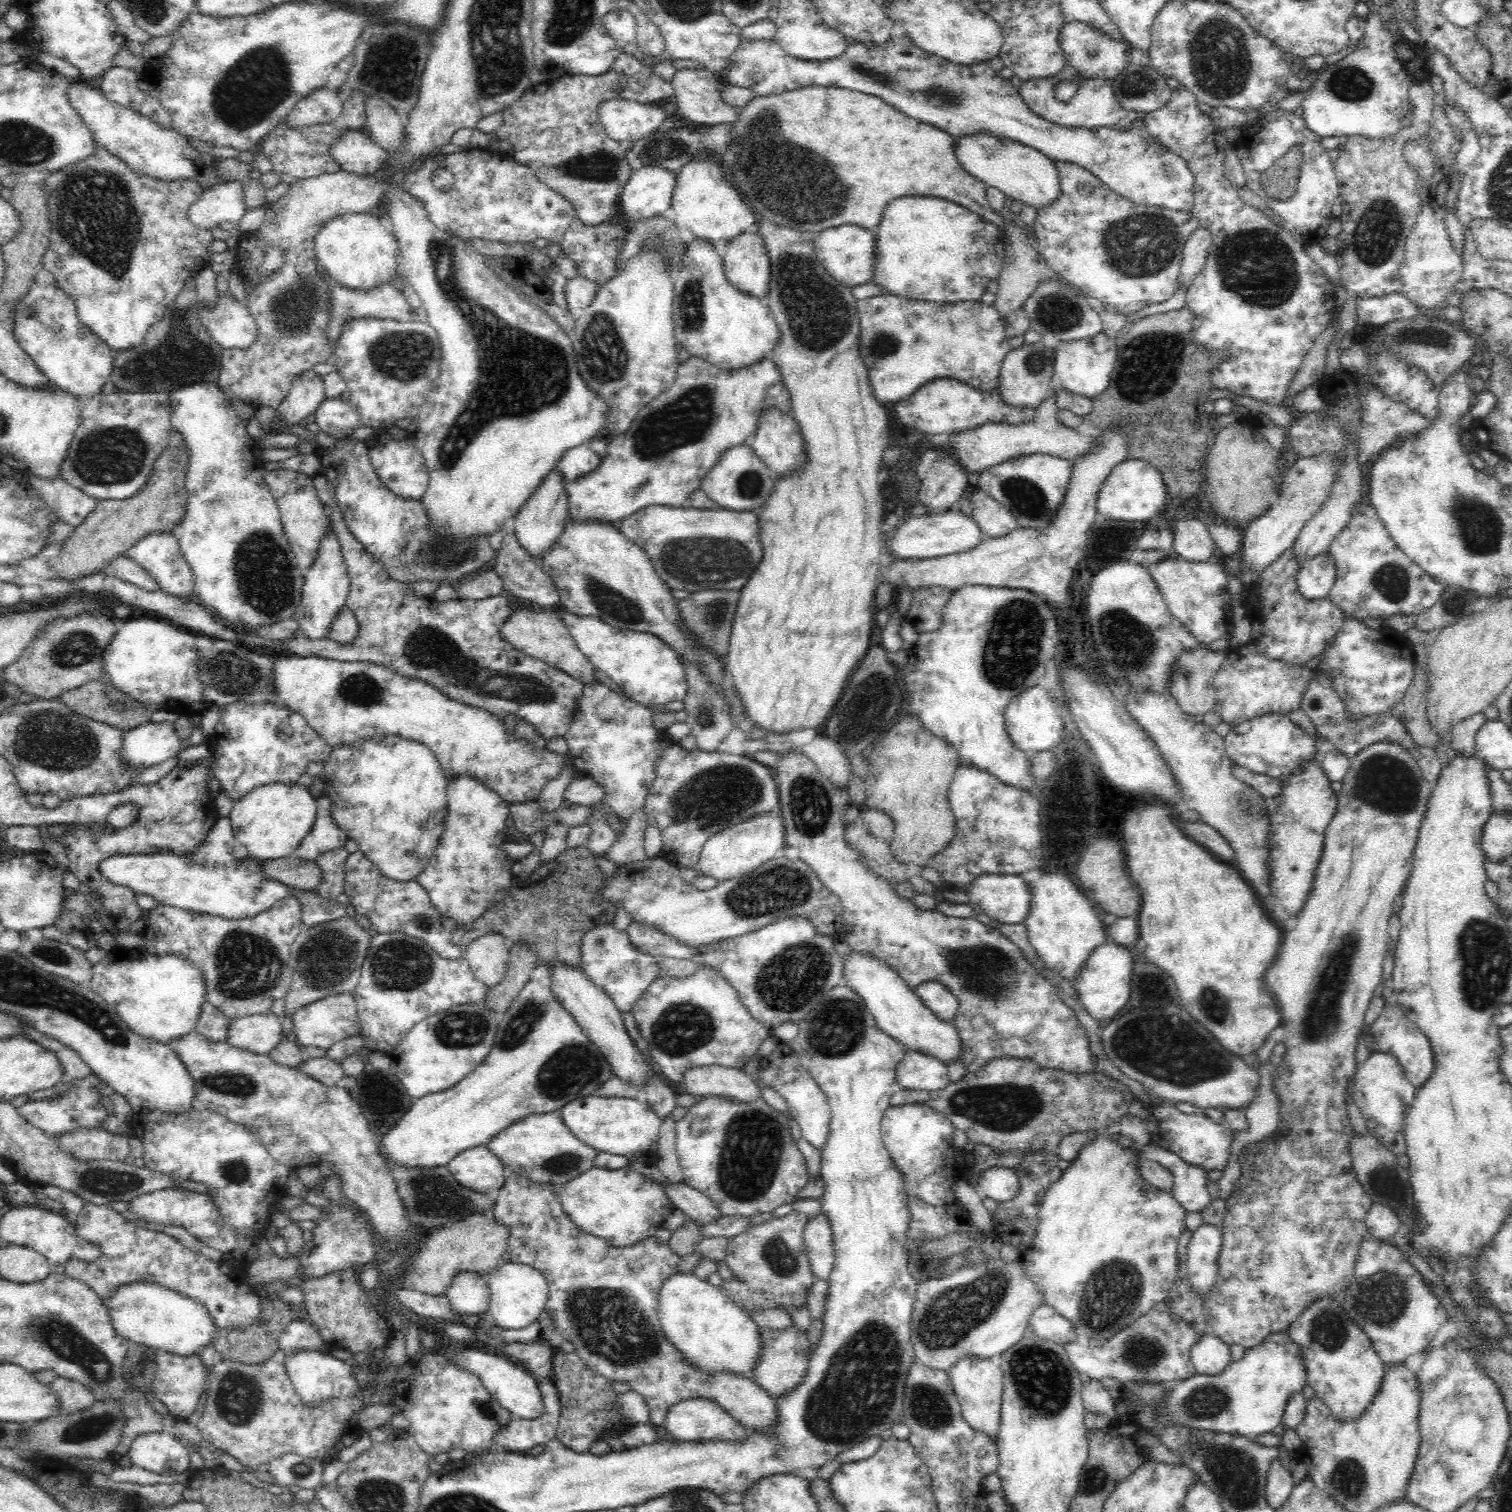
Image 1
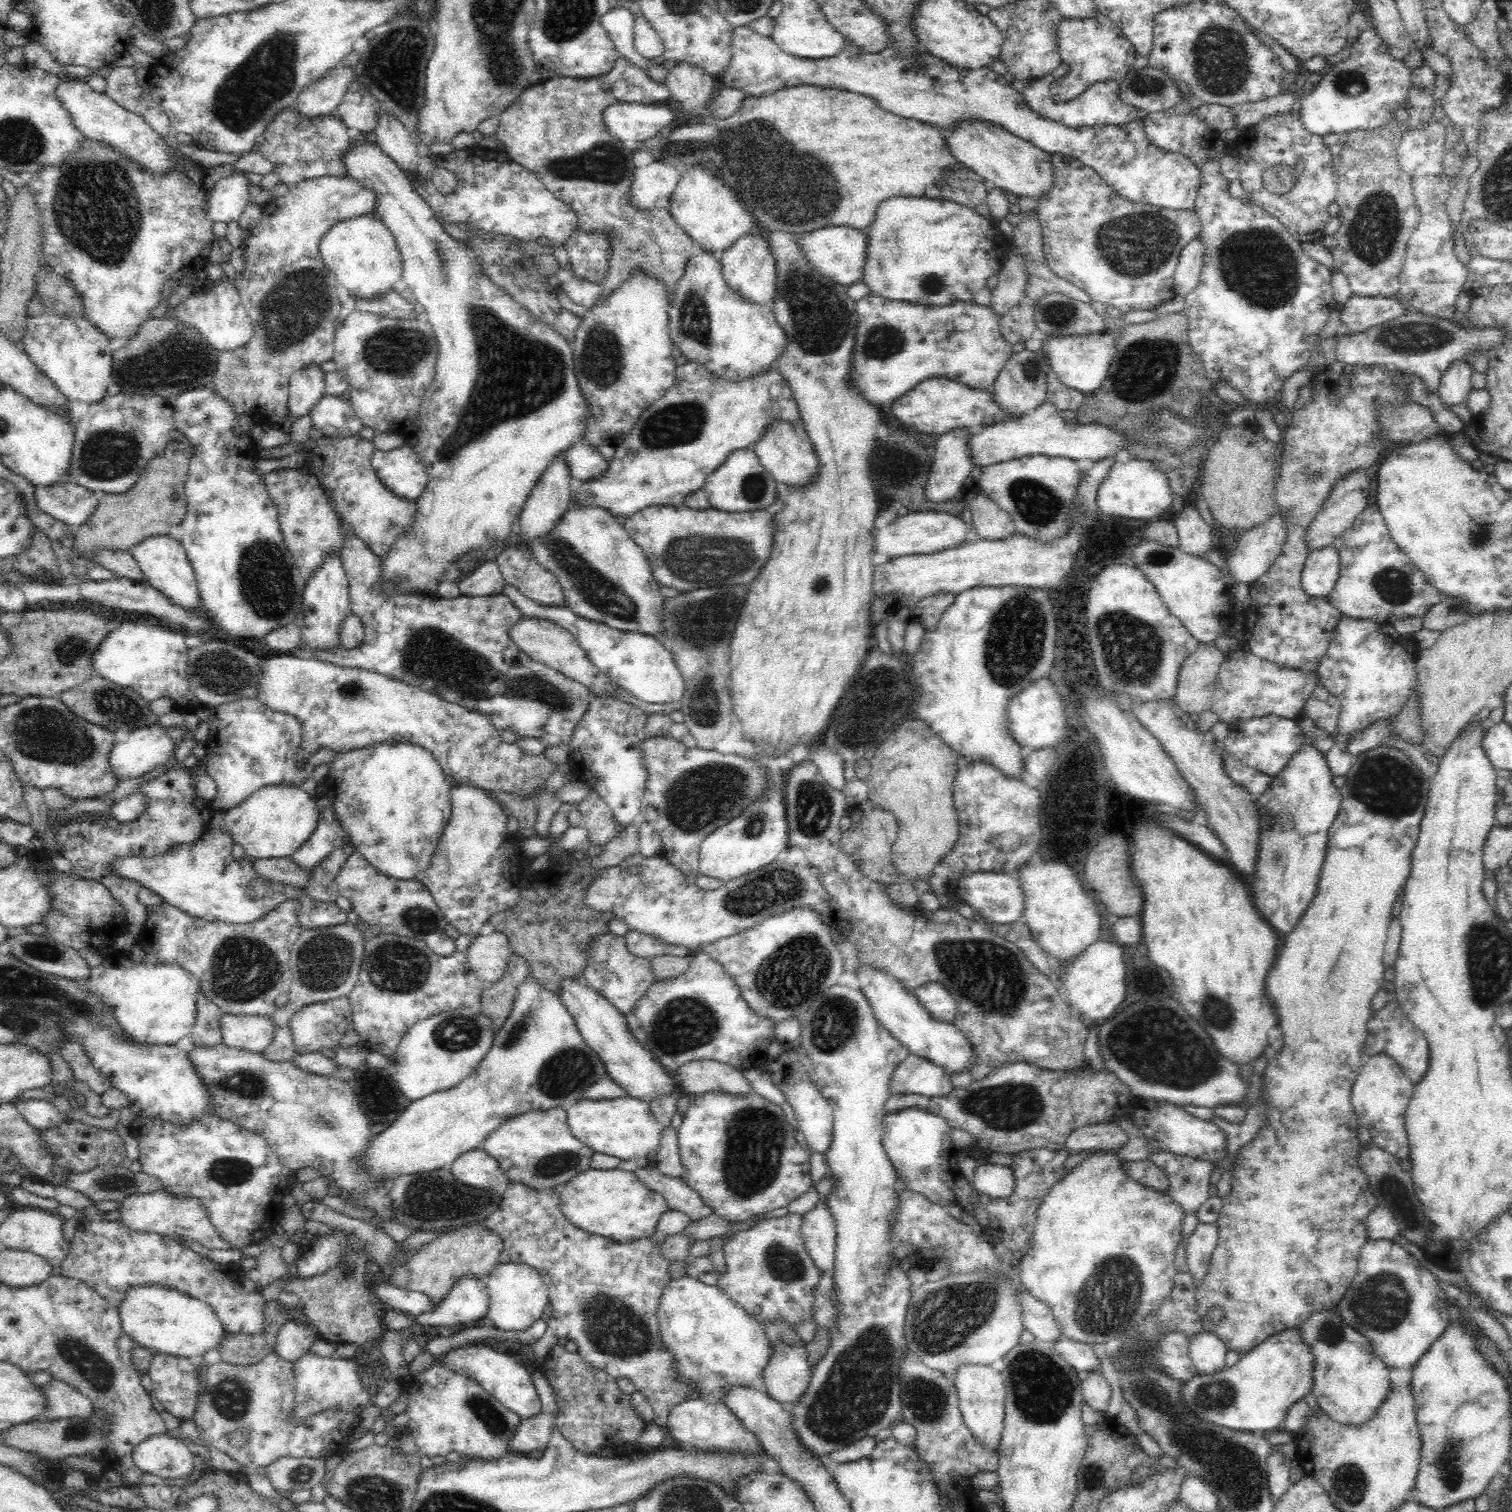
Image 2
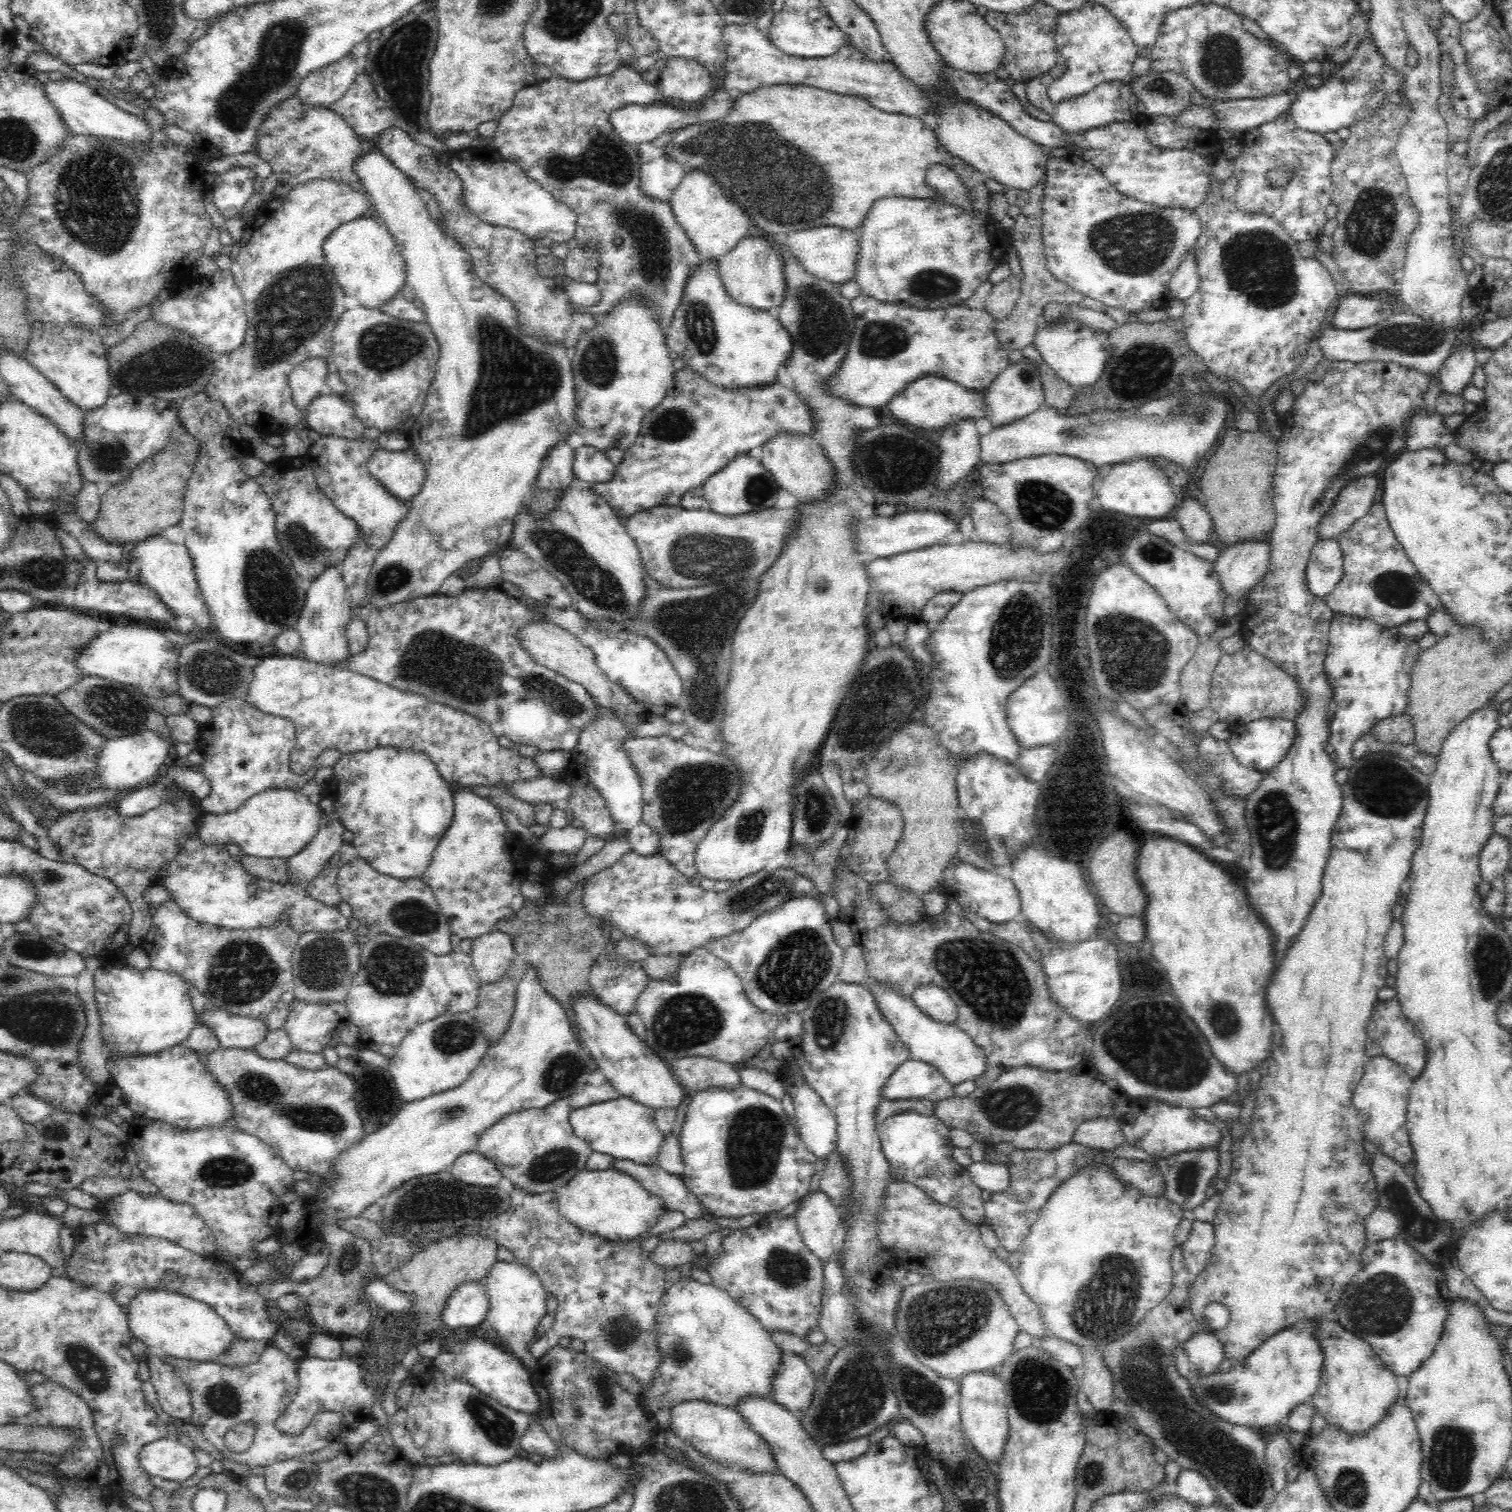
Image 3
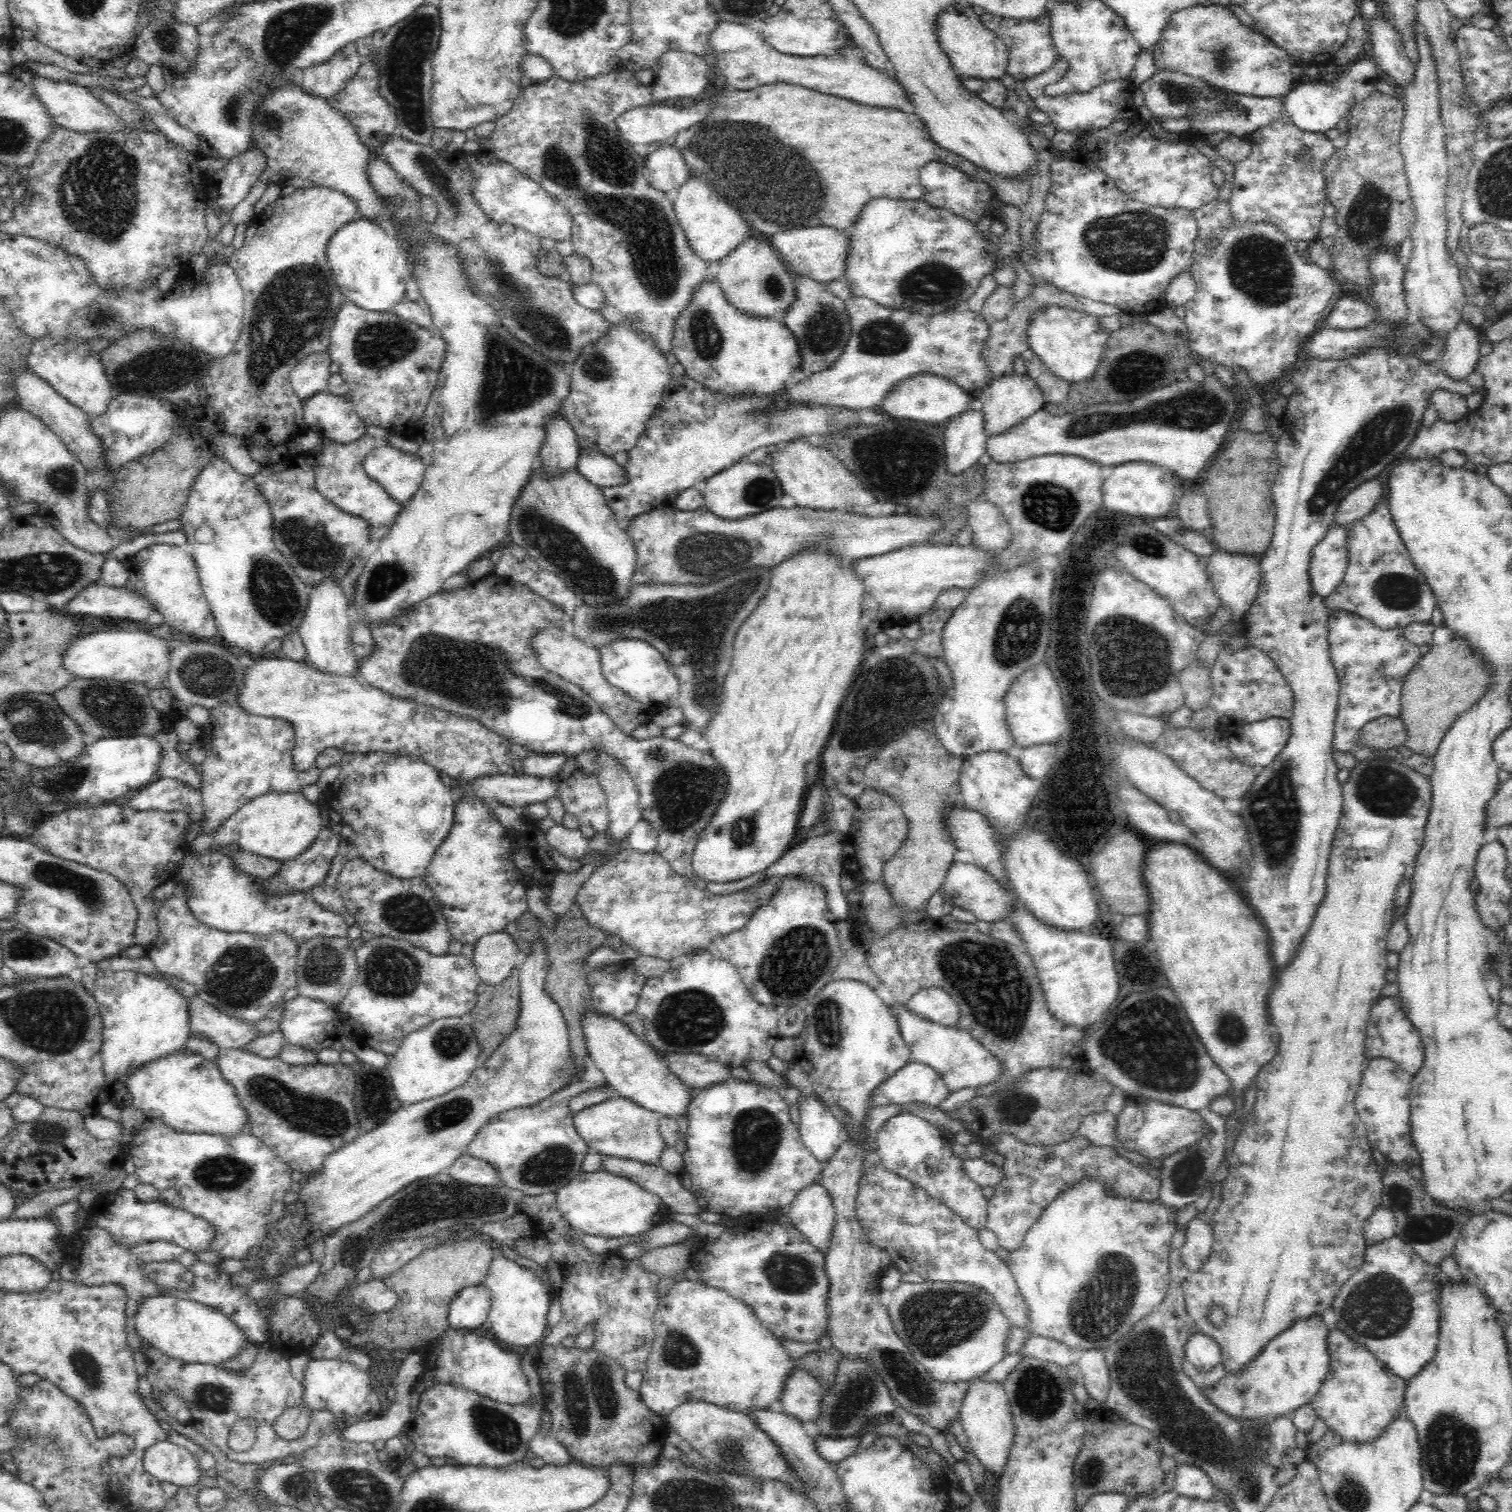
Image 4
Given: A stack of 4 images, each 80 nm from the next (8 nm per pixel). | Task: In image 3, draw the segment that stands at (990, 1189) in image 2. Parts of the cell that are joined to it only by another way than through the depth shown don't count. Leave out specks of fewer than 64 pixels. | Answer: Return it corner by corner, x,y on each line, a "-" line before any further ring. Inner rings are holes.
985,1160
975,1162
966,1166
970,1178
980,1190
988,1192
1004,1192
1010,1182
1008,1167
1003,1163
991,1163

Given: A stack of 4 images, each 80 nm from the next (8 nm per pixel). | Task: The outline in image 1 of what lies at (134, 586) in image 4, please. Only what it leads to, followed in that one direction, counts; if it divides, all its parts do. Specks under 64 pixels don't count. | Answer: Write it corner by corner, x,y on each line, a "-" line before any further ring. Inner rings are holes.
160,531
146,535
136,542
132,548
129,548
125,554
132,560
135,560
138,565
141,565
146,573
152,575
161,592
180,597
182,601
186,602
196,599
194,596
195,580
192,569
181,551
178,539
176,539
172,532

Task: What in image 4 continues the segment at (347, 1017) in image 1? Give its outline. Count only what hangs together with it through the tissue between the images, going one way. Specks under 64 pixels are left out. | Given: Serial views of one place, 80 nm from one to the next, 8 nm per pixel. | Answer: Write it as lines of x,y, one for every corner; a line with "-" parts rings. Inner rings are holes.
299,994
283,1002
279,1031
286,1043
301,1046
316,1053
330,1047
337,1039
334,1036
334,1009
331,1004

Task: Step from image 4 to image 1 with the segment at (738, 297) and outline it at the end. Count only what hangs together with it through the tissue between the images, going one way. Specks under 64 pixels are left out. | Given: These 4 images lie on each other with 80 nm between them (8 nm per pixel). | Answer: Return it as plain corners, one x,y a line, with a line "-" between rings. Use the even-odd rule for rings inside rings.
751,231
733,238
723,250
722,262
730,285
753,298
768,298
771,262
760,234

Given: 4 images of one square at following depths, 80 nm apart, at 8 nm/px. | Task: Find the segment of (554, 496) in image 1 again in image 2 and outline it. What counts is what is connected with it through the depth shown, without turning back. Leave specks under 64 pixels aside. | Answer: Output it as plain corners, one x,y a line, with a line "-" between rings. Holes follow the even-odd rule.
565,453
556,457
544,472
540,475
531,490
528,500
525,502
522,512
520,512
520,532
525,538
534,538
534,536
544,536
552,526
560,520
560,516
566,512
572,496
570,495
570,469
567,463

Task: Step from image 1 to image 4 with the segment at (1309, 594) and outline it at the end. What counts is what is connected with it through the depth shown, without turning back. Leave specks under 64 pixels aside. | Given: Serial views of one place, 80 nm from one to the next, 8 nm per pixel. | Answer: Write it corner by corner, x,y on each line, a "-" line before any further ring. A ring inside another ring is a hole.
1333,524
1326,536
1313,548
1309,564
1312,591
1326,598
1340,586
1348,568
1349,529

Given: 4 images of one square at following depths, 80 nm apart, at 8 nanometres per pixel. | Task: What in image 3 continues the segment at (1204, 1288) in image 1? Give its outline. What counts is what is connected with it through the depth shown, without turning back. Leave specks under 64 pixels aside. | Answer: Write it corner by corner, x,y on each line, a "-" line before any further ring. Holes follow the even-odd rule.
1194,1220
1189,1237
1181,1246
1186,1269
1198,1275
1204,1271
1211,1258
1214,1246
1214,1227
1212,1223

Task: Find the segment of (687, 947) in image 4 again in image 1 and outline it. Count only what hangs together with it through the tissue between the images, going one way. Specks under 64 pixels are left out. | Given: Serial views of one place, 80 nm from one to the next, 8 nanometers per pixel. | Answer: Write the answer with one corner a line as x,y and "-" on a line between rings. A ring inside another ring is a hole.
782,855
748,874
728,879
705,891
682,879
679,868
661,856
628,862
616,868
611,876
605,874
604,882
592,894
592,899
624,909
632,924
656,929
695,949
752,933
777,919
795,914
810,919
818,933
824,936
838,939
845,932
839,898
820,882
804,861
790,861

